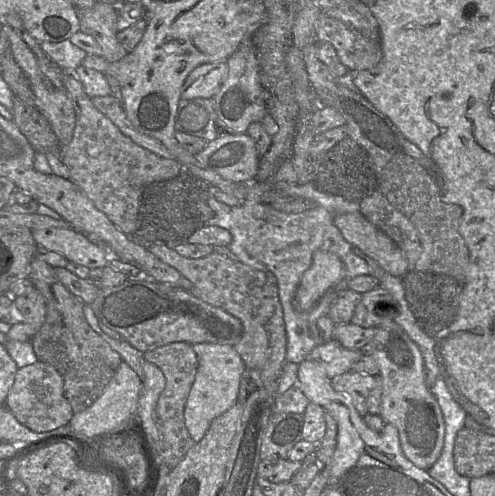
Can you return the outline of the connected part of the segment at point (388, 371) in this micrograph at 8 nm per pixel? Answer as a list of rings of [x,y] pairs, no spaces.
[[[394,320],[384,322],[377,327],[374,338],[362,349],[378,365],[379,378],[382,384],[382,397],[379,416],[385,424],[392,424],[398,430],[402,451],[405,457],[416,467],[428,469],[440,457],[445,437],[445,421],[441,408],[426,383],[426,373],[422,353],[404,329]]]

